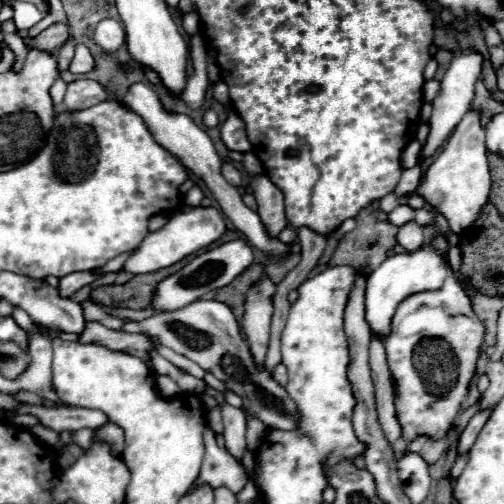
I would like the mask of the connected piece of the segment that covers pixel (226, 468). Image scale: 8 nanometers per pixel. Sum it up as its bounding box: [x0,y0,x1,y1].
[195,426,235,492]

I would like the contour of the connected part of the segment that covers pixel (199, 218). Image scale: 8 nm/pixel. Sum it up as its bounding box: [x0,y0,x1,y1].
[125,206,227,274]

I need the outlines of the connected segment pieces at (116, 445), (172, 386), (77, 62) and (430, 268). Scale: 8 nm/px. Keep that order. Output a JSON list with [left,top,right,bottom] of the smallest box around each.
[[97,422,123,456],[155,376,181,398],[69,44,95,74],[365,232,459,338]]

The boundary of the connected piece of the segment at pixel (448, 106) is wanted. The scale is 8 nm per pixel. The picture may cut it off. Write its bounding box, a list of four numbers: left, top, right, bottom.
[421,50,483,158]

